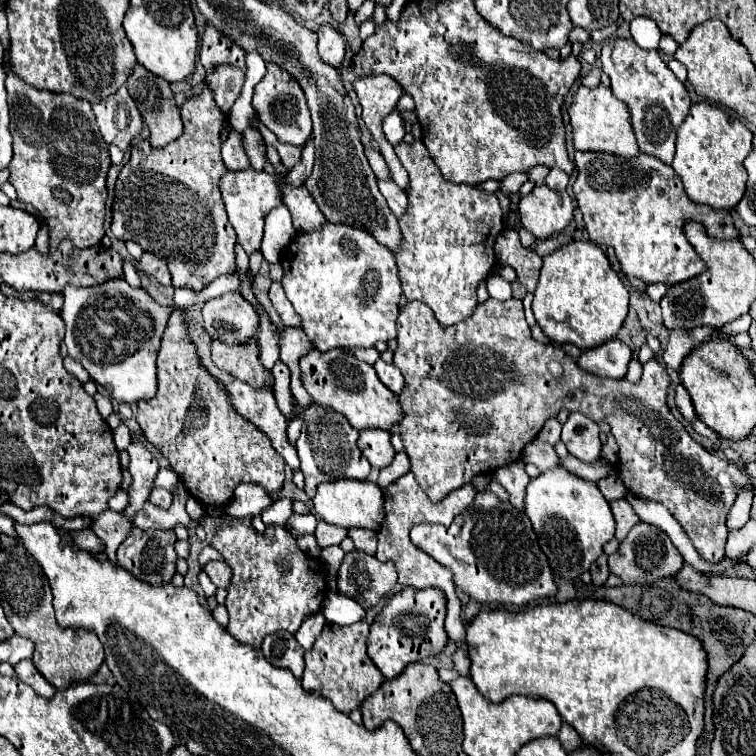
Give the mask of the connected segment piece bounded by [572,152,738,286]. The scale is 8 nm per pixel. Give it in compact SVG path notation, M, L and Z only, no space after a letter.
M576 152L574 164L578 178L572 190L584 214L590 240L600 246L612 246L624 274L636 276L648 284L664 282L668 286L700 276L706 266L684 236L686 222L702 224L710 238L738 238L728 210L714 210L688 202L680 178L668 164L654 156L638 154L626 160L606 152Z

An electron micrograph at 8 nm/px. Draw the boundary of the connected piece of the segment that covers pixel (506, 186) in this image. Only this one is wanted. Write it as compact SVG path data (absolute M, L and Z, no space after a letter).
M516 172L516 174L510 174L508 178L502 180L502 192L506 192L508 196L512 194L518 194L520 186L528 180L528 172Z

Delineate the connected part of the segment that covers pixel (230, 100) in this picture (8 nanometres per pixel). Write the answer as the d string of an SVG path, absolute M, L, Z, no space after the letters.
M216 66L212 74L206 74L204 82L212 90L216 106L222 110L222 114L228 114L244 86L244 72L236 70L234 66Z

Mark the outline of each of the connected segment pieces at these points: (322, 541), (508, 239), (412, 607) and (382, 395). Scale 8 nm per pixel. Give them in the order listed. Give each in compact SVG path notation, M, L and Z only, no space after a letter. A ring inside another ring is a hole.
M320 520L318 526L316 526L314 536L316 536L316 542L318 542L320 548L328 548L328 546L340 544L342 538L346 538L346 530L344 528L338 528L338 526L332 526L332 524L324 522L324 520Z
M506 228L500 233L494 245L497 261L500 264L508 264L516 270L518 282L528 290L534 292L538 284L538 274L542 266L542 258L520 244L519 234L512 228Z
M404 588L402 592L394 594L382 608L382 612L374 618L368 634L368 656L382 672L382 676L386 680L392 680L404 670L404 666L440 654L440 650L448 642L444 618L446 618L446 598L442 590ZM400 602L406 602L406 606Z
M336 348L328 352L312 350L304 358L300 358L300 368L302 368L302 384L314 398L314 402L330 406L336 412L344 414L356 430L378 428L390 432L396 424L400 424L402 418L400 400L380 382L376 370L370 364L360 362L352 354Z

